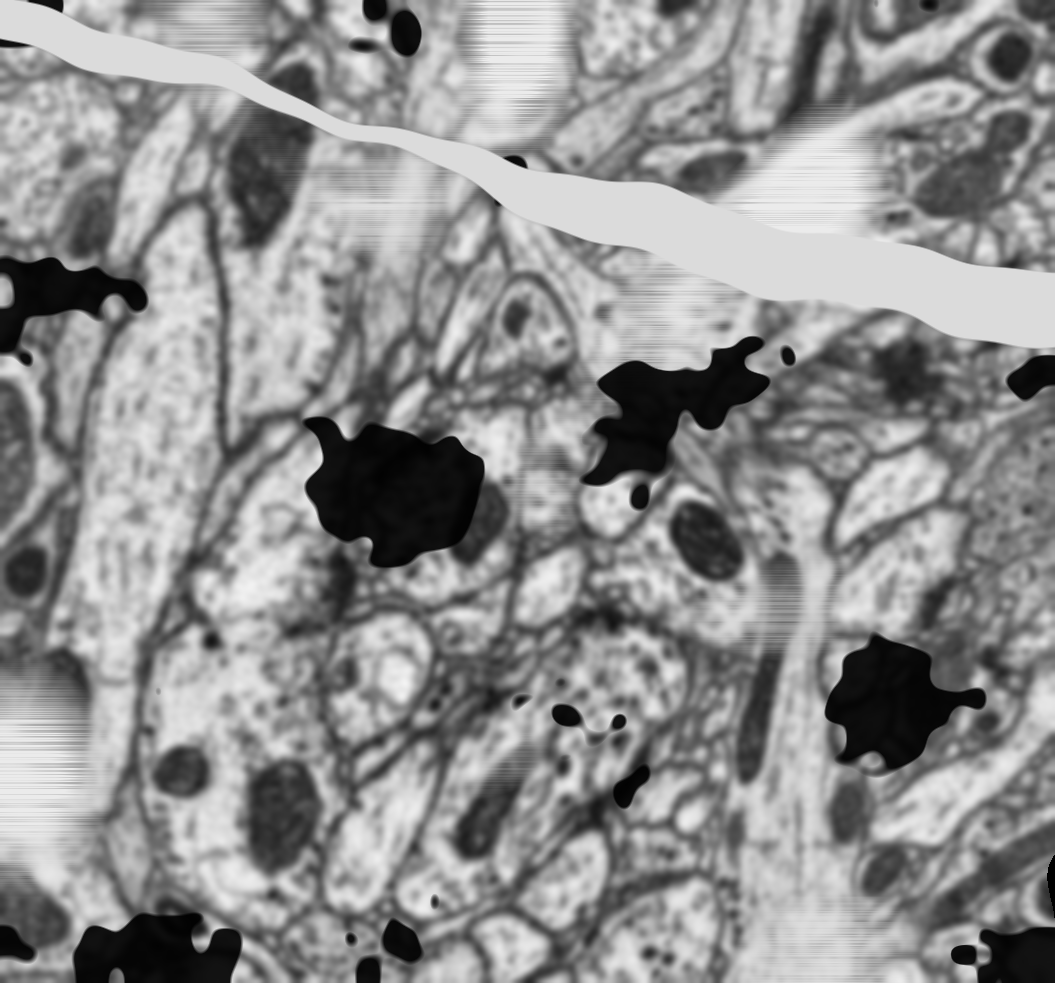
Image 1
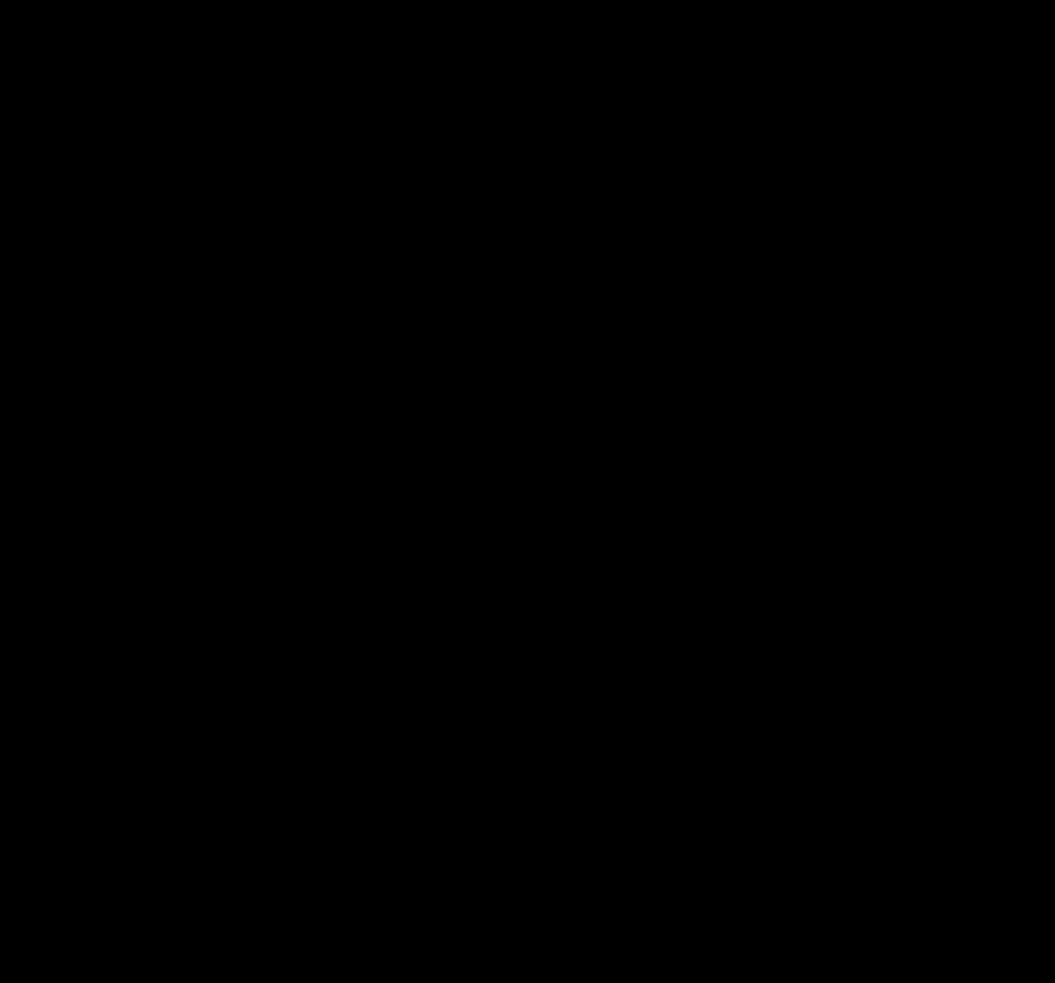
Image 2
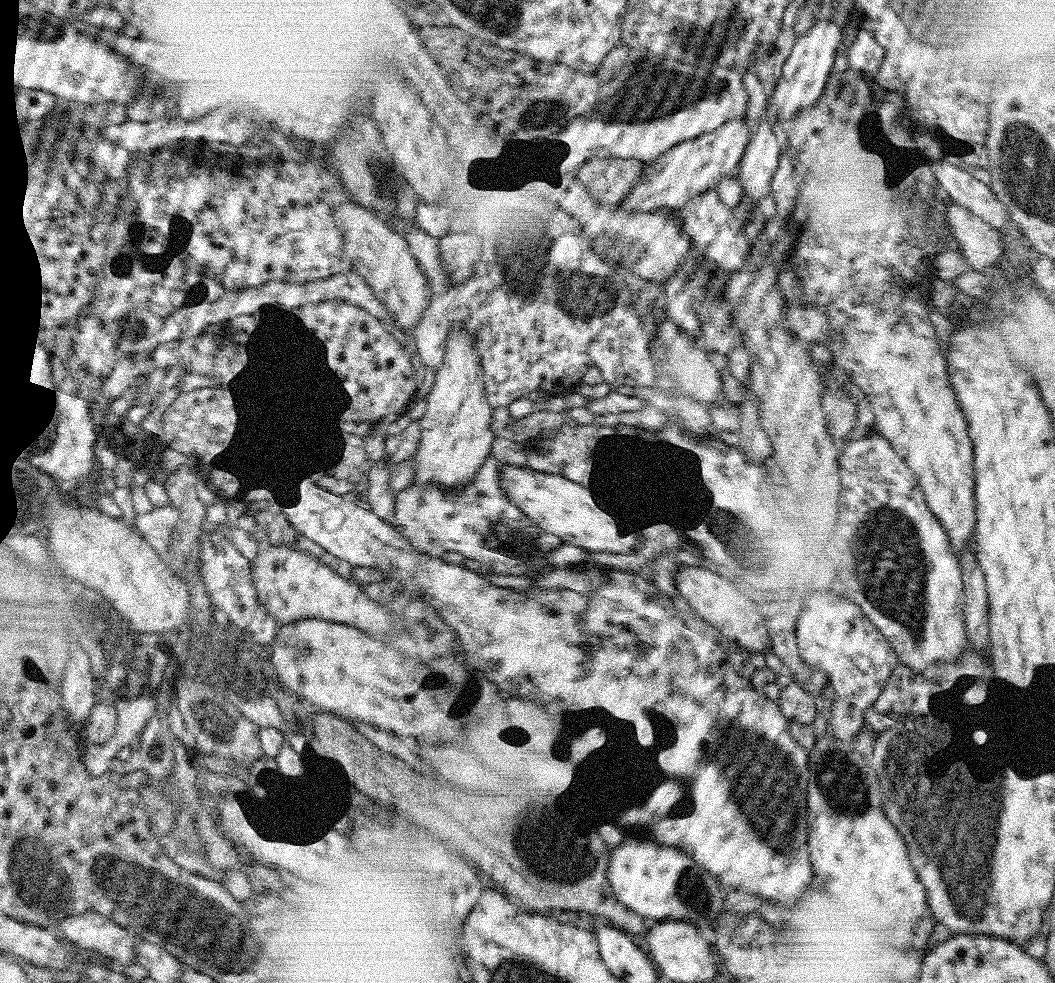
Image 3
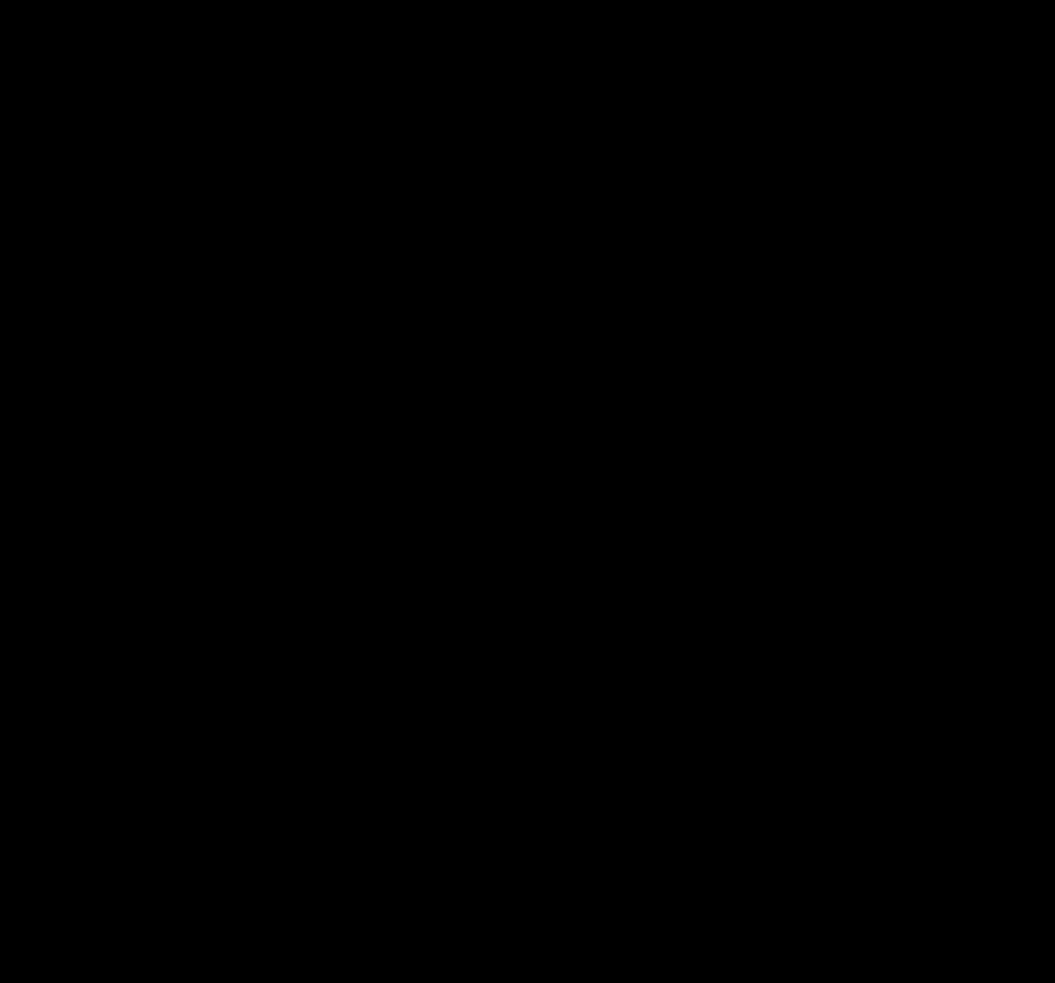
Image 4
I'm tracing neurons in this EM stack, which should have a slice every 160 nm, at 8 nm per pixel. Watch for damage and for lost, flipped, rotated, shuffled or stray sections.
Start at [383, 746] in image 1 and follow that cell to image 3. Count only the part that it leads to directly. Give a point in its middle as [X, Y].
[795, 702]

